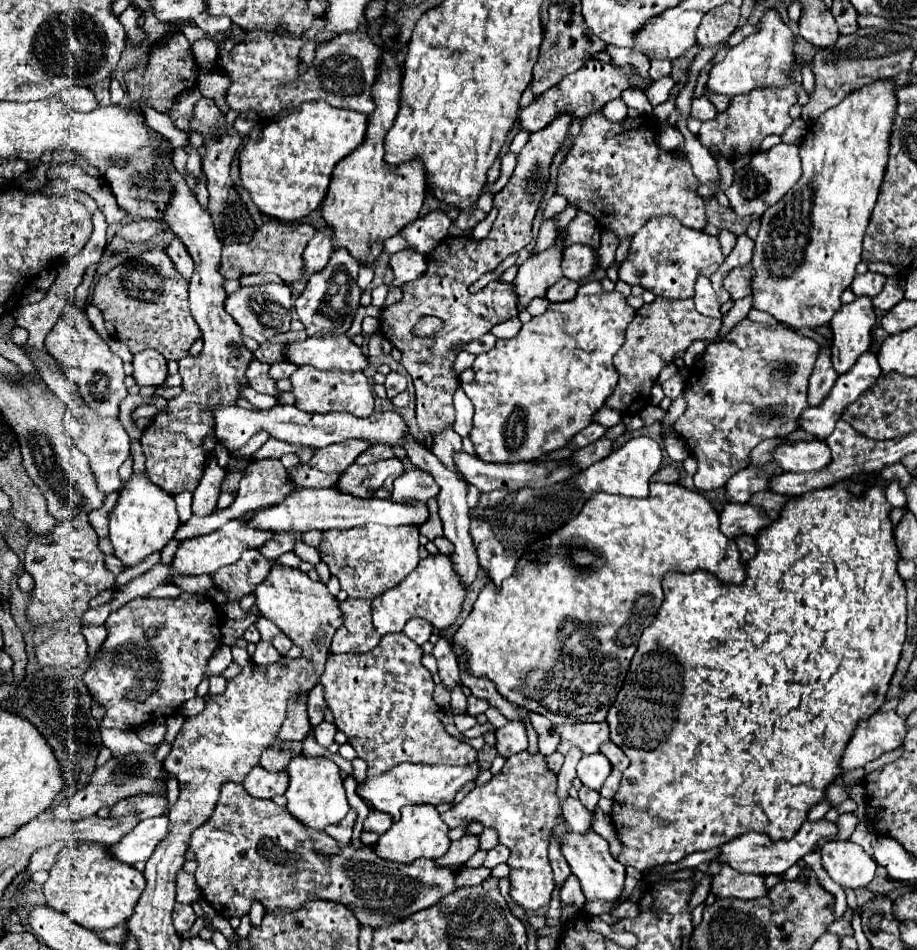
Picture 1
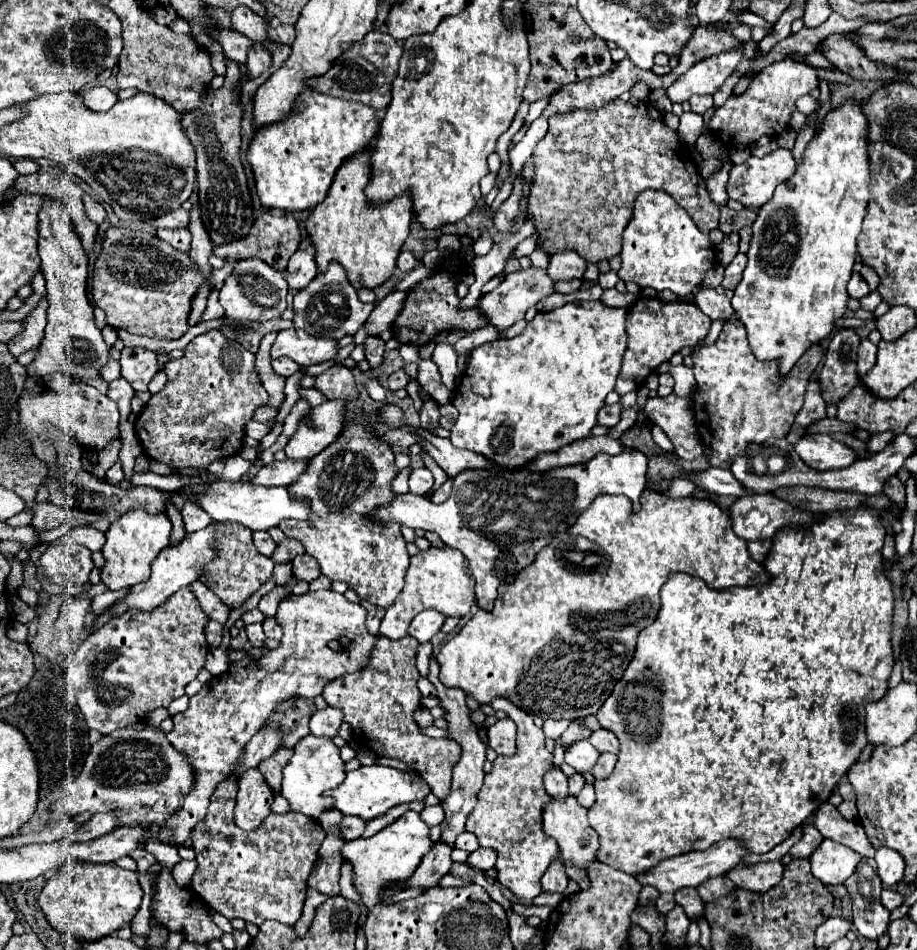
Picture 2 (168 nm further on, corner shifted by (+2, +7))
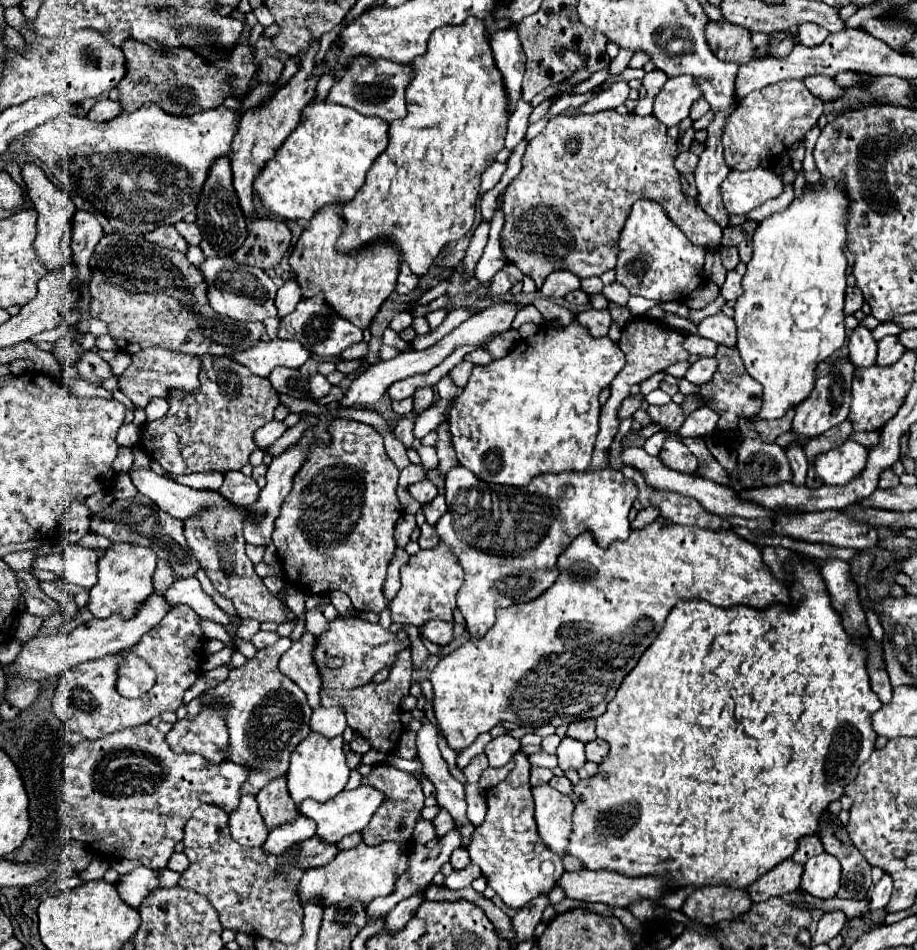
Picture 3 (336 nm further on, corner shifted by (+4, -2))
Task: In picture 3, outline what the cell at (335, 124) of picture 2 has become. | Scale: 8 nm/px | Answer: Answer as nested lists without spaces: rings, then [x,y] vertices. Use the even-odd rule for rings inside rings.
[[[329,101],[309,103],[303,109],[295,131],[277,149],[275,157],[255,179],[263,207],[283,219],[313,219],[325,205],[345,205],[363,187],[373,161],[389,143],[389,125],[383,119],[367,117],[355,109]]]

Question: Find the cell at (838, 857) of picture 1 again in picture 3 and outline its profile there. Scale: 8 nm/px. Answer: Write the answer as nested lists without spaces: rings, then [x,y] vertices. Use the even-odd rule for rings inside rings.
[[[821,853],[805,863],[801,889],[819,899],[835,897],[841,883],[841,865],[833,855]]]

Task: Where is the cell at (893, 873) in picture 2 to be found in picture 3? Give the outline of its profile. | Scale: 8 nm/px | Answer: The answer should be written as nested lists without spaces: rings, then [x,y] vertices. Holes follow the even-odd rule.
[[[885,873],[883,879],[873,887],[873,893],[871,893],[871,899],[869,899],[869,911],[877,911],[877,909],[883,909],[891,897],[891,889],[893,889],[893,881],[891,877]]]

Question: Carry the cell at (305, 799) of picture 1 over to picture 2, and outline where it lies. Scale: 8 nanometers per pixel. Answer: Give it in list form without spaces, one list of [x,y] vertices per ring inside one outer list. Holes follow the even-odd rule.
[[[305,736],[295,744],[295,754],[291,756],[289,764],[283,768],[283,786],[281,794],[287,798],[293,812],[301,812],[313,820],[319,818],[325,810],[331,810],[331,796],[325,792],[329,788],[339,786],[345,780],[345,768],[343,760],[339,756],[339,748],[331,742],[331,738],[325,736]]]

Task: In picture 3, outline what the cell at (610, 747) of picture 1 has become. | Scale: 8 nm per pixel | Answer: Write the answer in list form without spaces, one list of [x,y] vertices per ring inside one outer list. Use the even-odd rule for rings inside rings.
[[[595,739],[595,741],[589,741],[585,745],[585,755],[589,761],[593,763],[601,763],[601,759],[605,759],[605,755],[609,753],[609,745],[601,739]]]

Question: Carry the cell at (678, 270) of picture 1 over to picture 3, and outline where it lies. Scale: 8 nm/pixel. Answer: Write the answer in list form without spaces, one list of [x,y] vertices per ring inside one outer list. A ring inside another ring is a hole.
[[[637,201],[627,217],[627,223],[619,239],[617,257],[617,283],[629,289],[631,295],[639,295],[653,301],[679,301],[685,299],[705,279],[705,249],[693,245],[685,233],[665,215],[661,205],[651,201]]]

